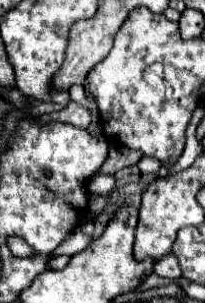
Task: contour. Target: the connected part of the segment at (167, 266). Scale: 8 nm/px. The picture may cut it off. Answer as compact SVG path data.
M169 253L169 257L163 257L161 261L155 263L155 273L159 277L167 277L167 279L177 279L181 275L181 269L179 269L179 263L177 263L177 257L173 253Z

